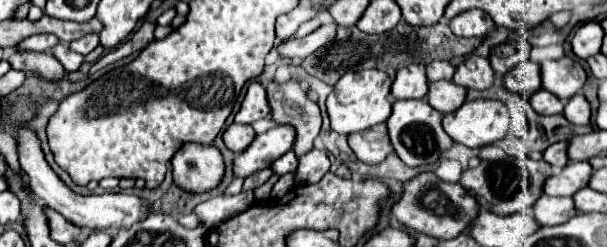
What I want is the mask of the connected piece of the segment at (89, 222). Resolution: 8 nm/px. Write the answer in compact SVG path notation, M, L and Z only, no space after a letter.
M21 127L19 135L19 163L23 173L27 173L29 177L29 187L35 193L35 197L39 197L47 207L55 209L57 213L61 213L67 221L75 223L77 227L85 229L85 231L99 231L99 229L129 229L139 221L145 221L151 213L151 205L149 201L137 197L137 195L127 195L127 193L101 193L101 195L77 195L73 193L55 173L53 169L47 165L39 139L35 137L35 133L29 127Z

